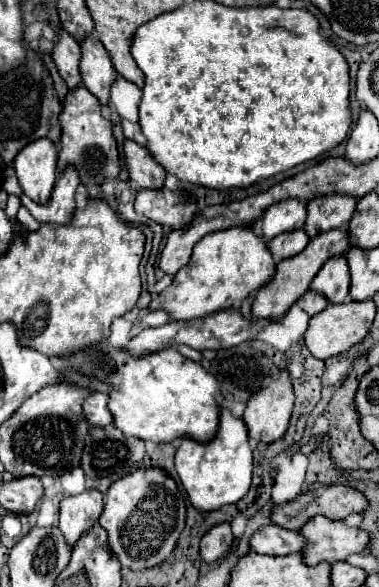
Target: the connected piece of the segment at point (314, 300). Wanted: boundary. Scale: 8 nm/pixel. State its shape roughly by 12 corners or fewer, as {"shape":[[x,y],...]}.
{"shape":[[307,290],[299,300],[299,306],[315,316],[327,306],[323,294]]}

